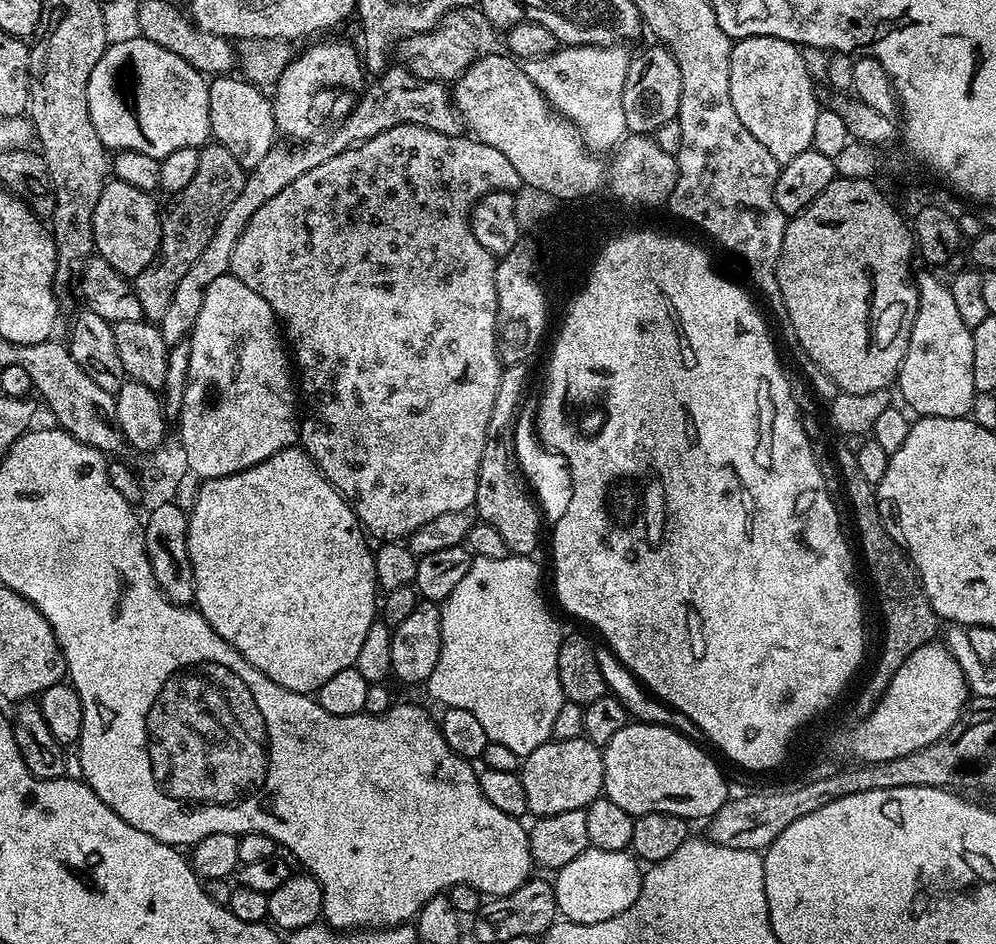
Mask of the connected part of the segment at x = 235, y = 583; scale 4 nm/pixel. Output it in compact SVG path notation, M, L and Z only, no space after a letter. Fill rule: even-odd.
M303 447L284 448L278 454L266 458L253 468L235 472L229 476L219 476L213 480L204 480L196 492L196 505L190 508L188 516L188 554L192 564L195 584L195 607L210 622L210 626L230 647L237 648L244 659L254 665L266 678L291 692L315 694L321 686L330 682L334 674L353 667L356 659L364 652L366 638L373 631L372 623L378 620L378 585L376 583L376 562L373 549L368 549L364 541L365 529L360 519L352 511L352 505L345 500L335 486L321 472L312 457Z

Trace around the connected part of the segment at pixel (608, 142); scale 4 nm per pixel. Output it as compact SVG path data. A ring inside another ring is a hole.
M591 44L590 46L557 47L555 52L542 58L523 61L526 78L538 86L548 99L548 105L580 131L584 145L593 153L613 149L628 132L626 110L622 110L622 90L626 86L626 74L632 65L632 56L615 44Z

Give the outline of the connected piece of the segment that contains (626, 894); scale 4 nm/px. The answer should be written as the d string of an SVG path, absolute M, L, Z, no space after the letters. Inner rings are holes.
M589 847L574 862L559 869L556 889L556 907L559 915L566 920L579 924L606 922L606 918L614 918L622 914L638 898L642 868L635 855L627 851L607 852Z

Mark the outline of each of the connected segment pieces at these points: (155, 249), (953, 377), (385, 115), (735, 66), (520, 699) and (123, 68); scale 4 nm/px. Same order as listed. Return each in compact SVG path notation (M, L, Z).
M112 178L105 183L102 194L98 198L98 206L94 206L95 251L98 253L99 259L110 262L110 266L114 266L114 270L118 270L129 278L134 278L139 272L149 268L160 250L162 212L161 209L156 209L156 204L152 199L153 197L149 193Z
M936 276L915 277L918 290L918 314L914 318L914 326L910 330L910 342L906 350L906 358L900 367L898 385L900 396L917 417L937 416L938 418L967 417L972 410L972 403L976 397L974 386L974 338L972 329L962 322L958 314L958 305L954 303L954 294L950 294L948 284L940 281Z
M401 66L401 68L390 69L385 76L378 77L373 84L371 81L365 87L356 107L339 121L338 126L331 129L333 132L329 140L317 138L311 142L293 144L280 142L269 148L266 154L262 154L259 162L245 175L242 190L238 190L234 202L230 202L224 208L210 242L206 242L206 250L202 250L202 254L194 258L194 266L190 266L190 270L182 274L182 282L176 284L174 294L170 298L170 306L158 322L160 333L166 343L169 346L181 343L191 333L202 309L206 288L214 278L230 272L234 246L242 230L255 212L266 202L270 202L274 194L278 194L278 190L284 190L290 182L294 182L294 178L306 174L306 170L314 170L314 166L322 166L322 162L334 158L334 154L342 154L342 150L353 148L356 144L374 138L374 134L382 134L382 130L390 130L399 124L417 124L451 136L459 136L462 132L462 121L452 102L449 89L441 81L423 80L418 78L415 72Z
M751 36L745 40L736 40L730 54L730 102L734 102L734 111L742 121L742 126L774 154L781 166L790 162L790 158L798 158L812 146L814 138L814 121L822 107L821 101L816 101L817 85L810 74L806 72L806 63L803 54L797 45L782 38L768 36Z
M509 554L502 559L490 559L485 556L475 557L470 563L466 575L458 582L458 585L451 591L451 594L441 603L440 606L440 656L430 678L424 683L424 690L441 707L469 710L470 714L482 725L485 730L489 743L506 746L507 749L514 751L516 756L521 758L529 756L533 750L542 745L548 739L554 726L555 715L566 703L561 682L558 680L557 660L558 650L564 639L564 633L560 624L555 620L550 612L545 598L540 590L540 568L533 557L518 556Z
M133 36L133 40L109 43L98 66L94 66L90 74L88 109L94 130L98 130L98 138L102 138L105 148L146 154L163 161L165 156L174 154L174 150L200 148L204 143L209 143L212 130L208 117L209 81L204 73L190 66L190 62L186 62L178 54L150 42L144 36Z

